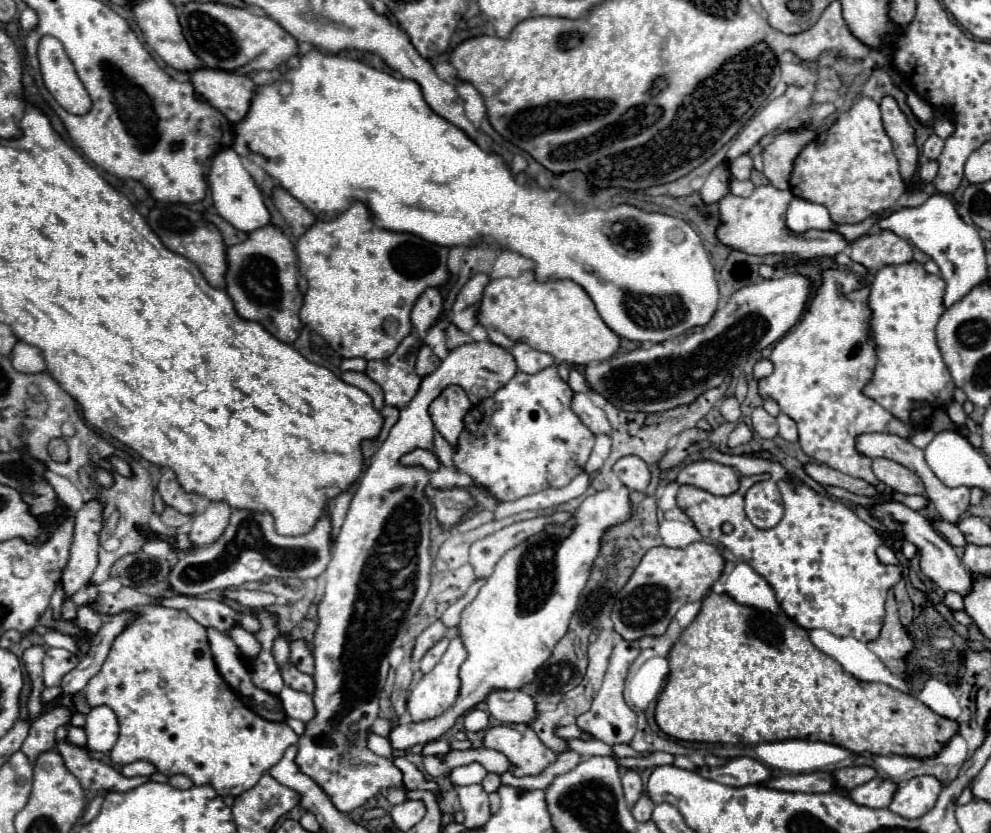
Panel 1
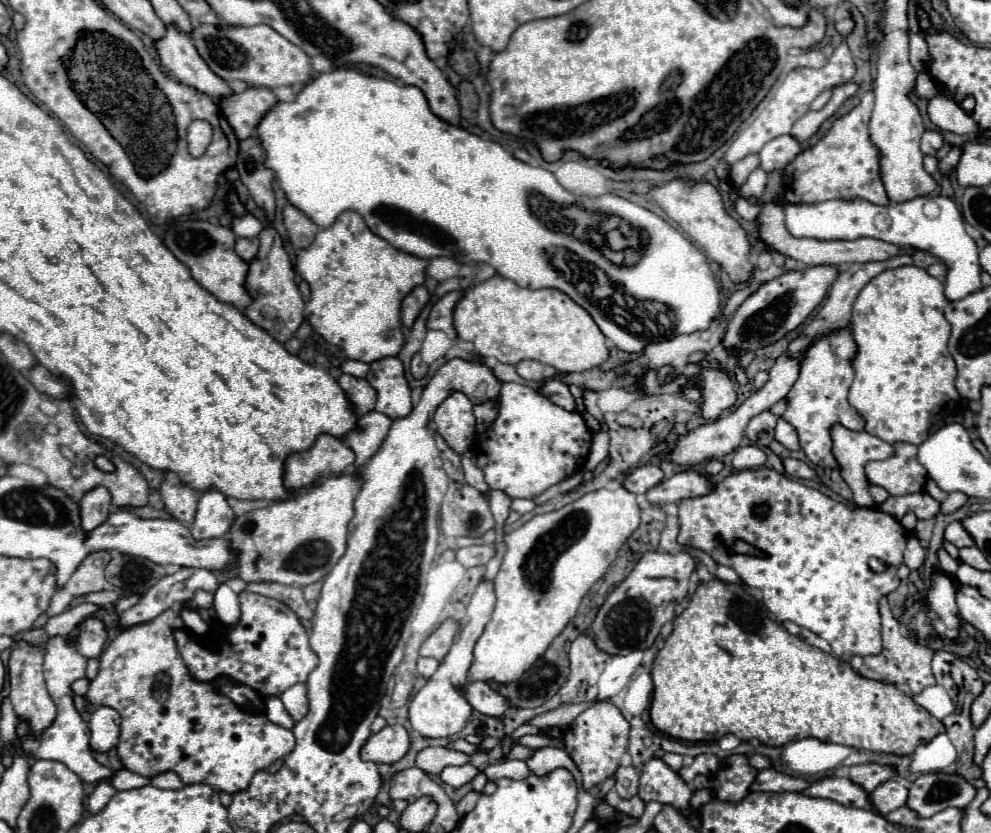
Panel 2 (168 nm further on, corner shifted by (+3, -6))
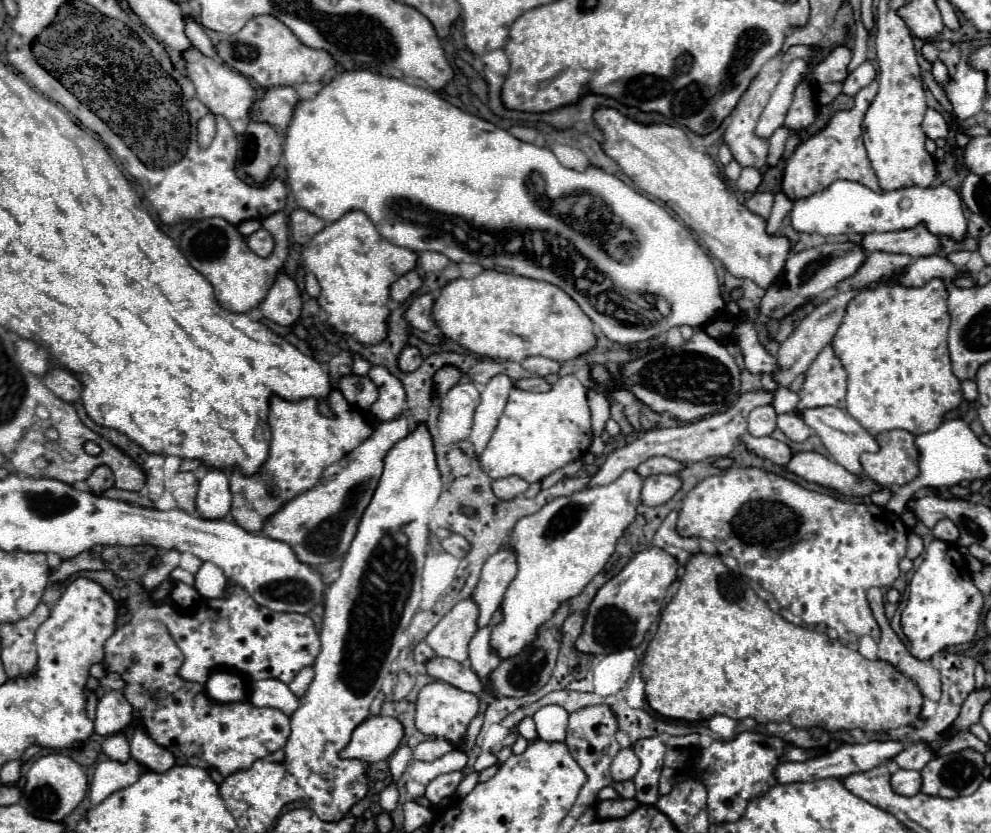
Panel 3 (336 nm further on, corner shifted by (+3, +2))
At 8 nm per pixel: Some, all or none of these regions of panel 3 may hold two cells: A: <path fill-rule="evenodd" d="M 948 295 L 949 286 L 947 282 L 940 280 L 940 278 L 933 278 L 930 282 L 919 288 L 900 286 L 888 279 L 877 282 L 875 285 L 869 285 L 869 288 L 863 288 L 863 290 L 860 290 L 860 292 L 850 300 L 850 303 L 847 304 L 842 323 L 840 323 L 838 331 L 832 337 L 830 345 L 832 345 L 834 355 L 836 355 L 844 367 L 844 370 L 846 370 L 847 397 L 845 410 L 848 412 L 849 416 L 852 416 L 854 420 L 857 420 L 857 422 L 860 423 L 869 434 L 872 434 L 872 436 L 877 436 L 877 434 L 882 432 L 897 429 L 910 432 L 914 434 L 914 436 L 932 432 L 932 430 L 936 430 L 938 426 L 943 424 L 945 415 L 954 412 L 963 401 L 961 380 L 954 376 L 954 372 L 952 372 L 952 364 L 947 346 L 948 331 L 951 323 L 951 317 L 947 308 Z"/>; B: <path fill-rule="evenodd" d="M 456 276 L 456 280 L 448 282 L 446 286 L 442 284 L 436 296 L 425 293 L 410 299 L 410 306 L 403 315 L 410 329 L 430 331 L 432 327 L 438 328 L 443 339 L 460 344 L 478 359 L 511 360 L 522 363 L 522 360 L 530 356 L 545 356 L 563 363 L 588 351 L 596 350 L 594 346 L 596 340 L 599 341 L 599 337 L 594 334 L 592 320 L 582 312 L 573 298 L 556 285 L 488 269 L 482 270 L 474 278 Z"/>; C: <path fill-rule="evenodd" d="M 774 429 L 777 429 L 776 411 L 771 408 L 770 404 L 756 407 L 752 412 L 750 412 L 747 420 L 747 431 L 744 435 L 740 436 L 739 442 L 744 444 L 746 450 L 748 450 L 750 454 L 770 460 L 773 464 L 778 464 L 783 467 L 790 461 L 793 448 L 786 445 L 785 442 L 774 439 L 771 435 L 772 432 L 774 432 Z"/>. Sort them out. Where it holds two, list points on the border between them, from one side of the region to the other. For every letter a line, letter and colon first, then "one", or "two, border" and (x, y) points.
A: one
B: two, border (436, 296), (433, 299), (430, 313), (431, 320), (435, 326)
C: two, border (747, 430), (756, 436), (770, 435)

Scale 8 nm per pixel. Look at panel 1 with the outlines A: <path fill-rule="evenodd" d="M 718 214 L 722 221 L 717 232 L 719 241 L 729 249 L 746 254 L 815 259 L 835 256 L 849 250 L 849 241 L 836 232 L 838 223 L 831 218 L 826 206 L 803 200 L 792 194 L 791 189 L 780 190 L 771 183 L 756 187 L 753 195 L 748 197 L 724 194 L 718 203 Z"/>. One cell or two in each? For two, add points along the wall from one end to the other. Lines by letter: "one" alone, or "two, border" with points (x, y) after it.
A: two, border (794, 195), (785, 209), (785, 223), (791, 229), (797, 232), (813, 228), (835, 231)

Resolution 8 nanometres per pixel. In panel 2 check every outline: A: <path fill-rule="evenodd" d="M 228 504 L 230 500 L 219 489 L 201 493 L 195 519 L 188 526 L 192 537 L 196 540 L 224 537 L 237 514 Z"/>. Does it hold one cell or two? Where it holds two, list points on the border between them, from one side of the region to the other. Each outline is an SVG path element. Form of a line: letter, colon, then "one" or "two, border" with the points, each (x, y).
A: one

